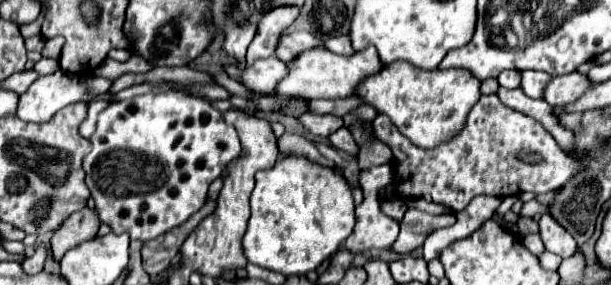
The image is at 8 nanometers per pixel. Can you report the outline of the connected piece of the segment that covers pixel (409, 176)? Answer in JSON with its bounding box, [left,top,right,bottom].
[373,95,581,211]

